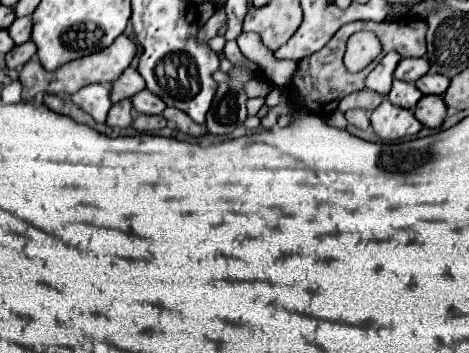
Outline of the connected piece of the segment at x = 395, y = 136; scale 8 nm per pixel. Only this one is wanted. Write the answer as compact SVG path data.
M384 100L370 116L374 132L382 140L400 140L404 136L414 136L420 132L422 124L416 120L412 110L398 108L390 100Z

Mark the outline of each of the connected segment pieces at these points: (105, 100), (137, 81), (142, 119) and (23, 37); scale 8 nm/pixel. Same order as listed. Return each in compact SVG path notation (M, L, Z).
M88 84L70 96L76 106L88 112L96 122L106 122L106 114L112 108L110 84Z
M126 68L124 74L112 84L112 102L120 102L124 98L130 98L130 96L138 94L144 88L146 88L146 82L138 74L138 70Z
M140 114L138 118L134 118L132 126L138 130L138 132L154 132L154 130L160 130L166 126L166 120L164 116L148 116L148 114Z
M16 18L12 22L12 28L8 28L10 32L10 38L16 42L16 44L24 44L30 40L30 34L32 34L32 18Z

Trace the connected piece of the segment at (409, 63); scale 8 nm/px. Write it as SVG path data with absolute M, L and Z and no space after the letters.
M402 58L394 72L394 78L406 80L406 82L416 82L418 78L422 78L428 72L428 68L430 68L430 64L426 58Z

